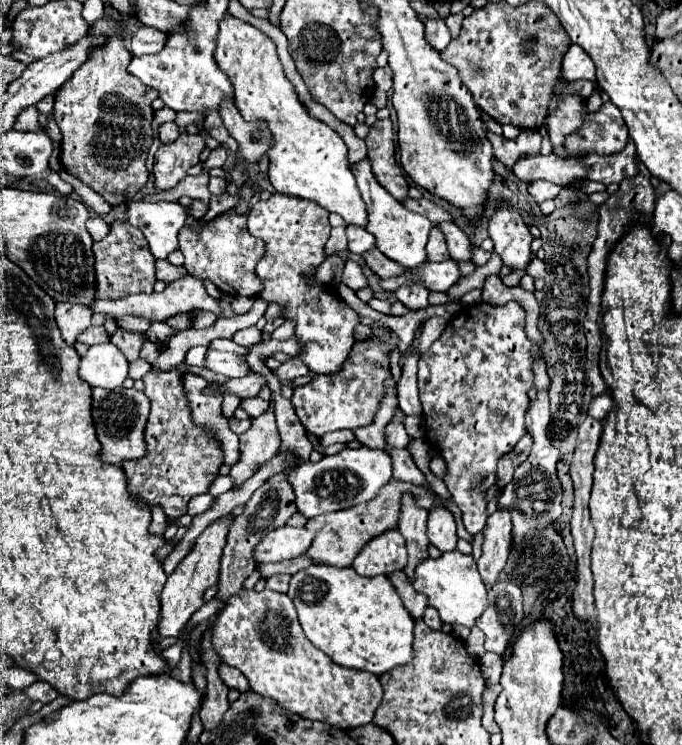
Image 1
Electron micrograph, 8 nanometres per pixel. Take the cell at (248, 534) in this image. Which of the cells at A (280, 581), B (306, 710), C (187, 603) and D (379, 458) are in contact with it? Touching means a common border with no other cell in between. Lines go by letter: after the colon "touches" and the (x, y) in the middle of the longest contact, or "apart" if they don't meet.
A: apart
B: touches (233, 595)
C: touches (222, 551)
D: touches (292, 486)

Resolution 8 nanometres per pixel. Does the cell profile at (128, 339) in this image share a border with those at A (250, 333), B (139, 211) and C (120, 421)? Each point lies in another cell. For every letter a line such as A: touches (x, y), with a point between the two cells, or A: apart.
A: apart
B: apart
C: apart

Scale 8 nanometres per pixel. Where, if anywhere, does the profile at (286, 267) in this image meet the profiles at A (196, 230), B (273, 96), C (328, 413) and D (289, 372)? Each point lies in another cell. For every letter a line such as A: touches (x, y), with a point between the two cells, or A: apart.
A: touches (259, 258)
B: touches (305, 199)
C: touches (341, 364)
D: touches (303, 363)

